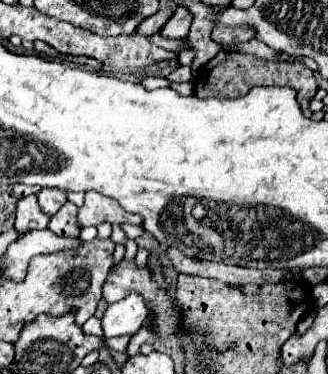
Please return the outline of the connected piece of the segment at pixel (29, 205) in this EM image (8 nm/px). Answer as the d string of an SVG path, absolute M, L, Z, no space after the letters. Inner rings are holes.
M28 195L18 201L18 207L16 207L16 231L18 233L28 233L32 229L46 229L48 221L50 219L46 219L46 215L42 215L38 207L36 195Z

